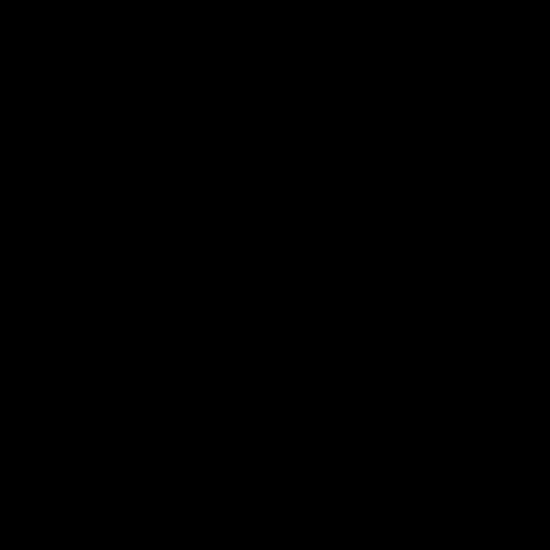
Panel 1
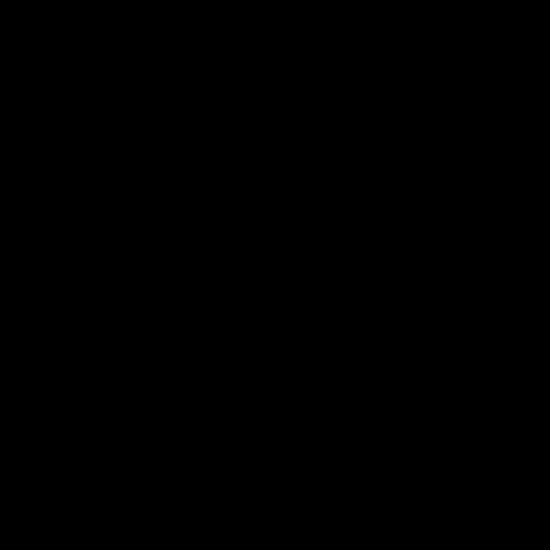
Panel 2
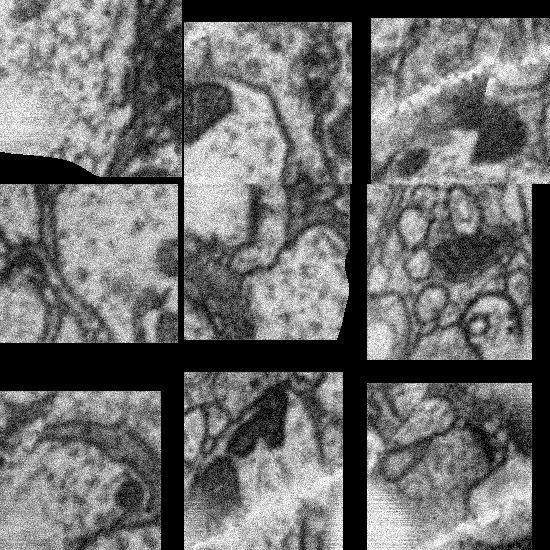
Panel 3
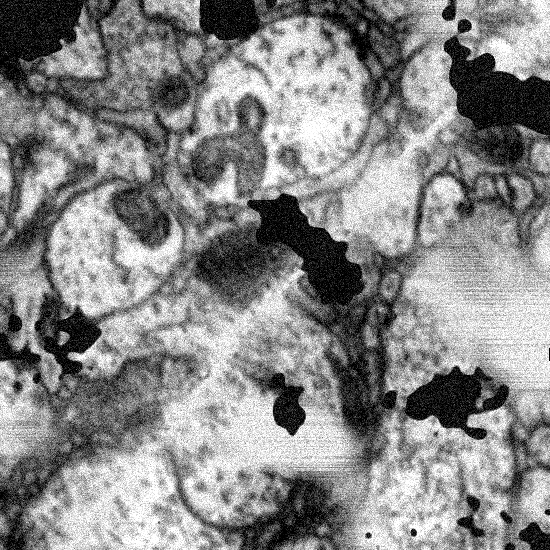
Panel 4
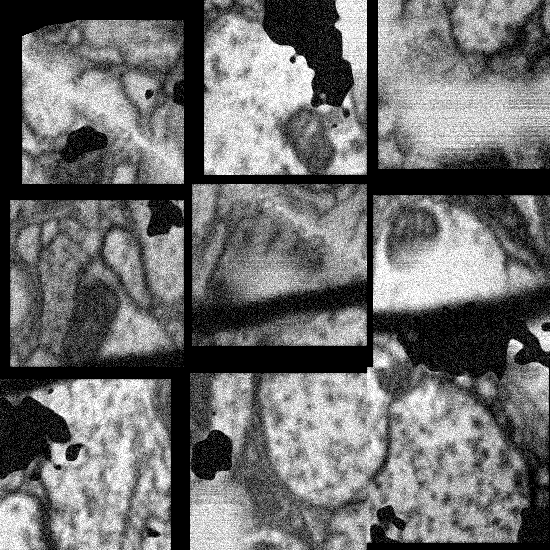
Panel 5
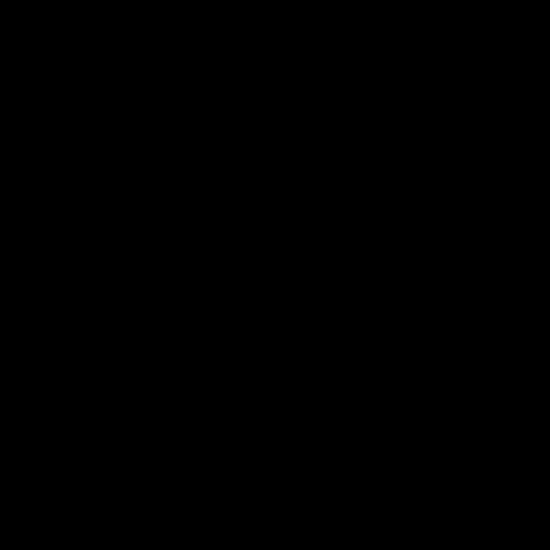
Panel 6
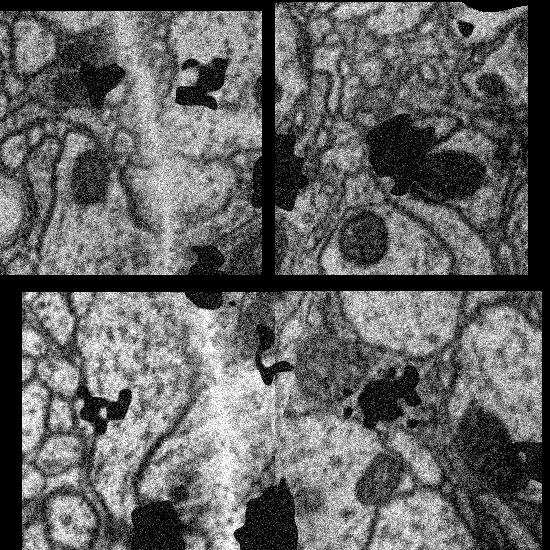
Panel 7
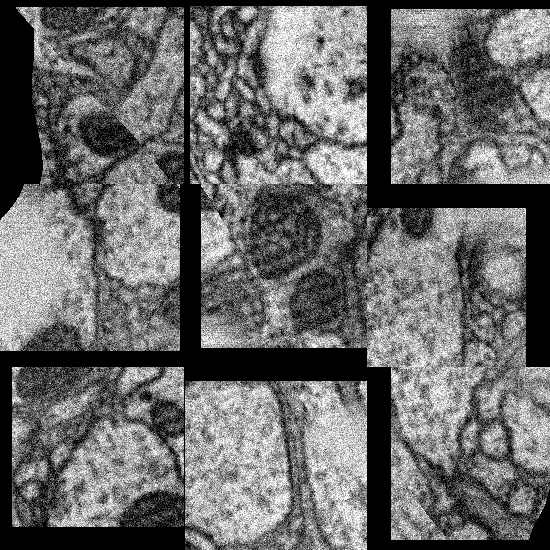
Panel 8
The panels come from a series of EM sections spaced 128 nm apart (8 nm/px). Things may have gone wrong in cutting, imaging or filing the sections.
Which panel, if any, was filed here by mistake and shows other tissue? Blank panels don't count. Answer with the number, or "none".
none

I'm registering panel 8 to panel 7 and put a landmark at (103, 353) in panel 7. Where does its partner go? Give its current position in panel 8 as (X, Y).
(470, 367)

